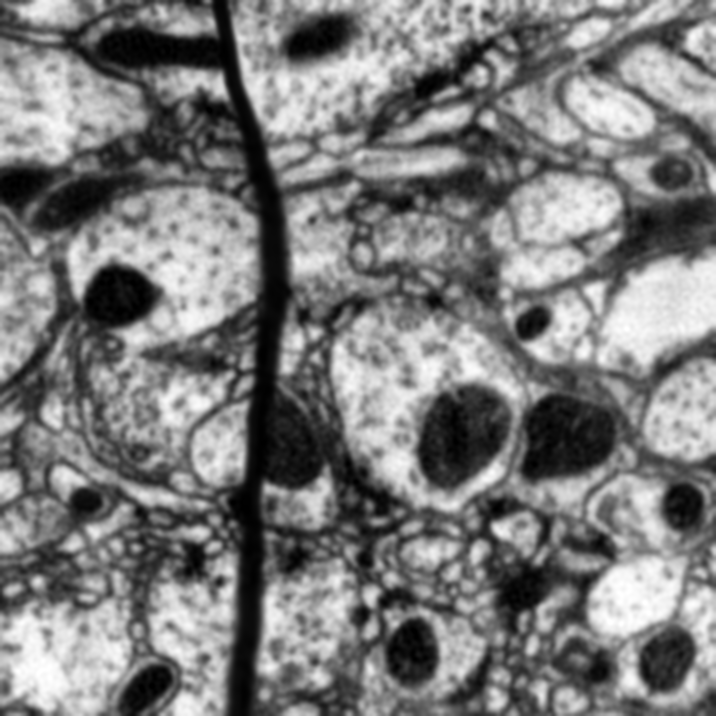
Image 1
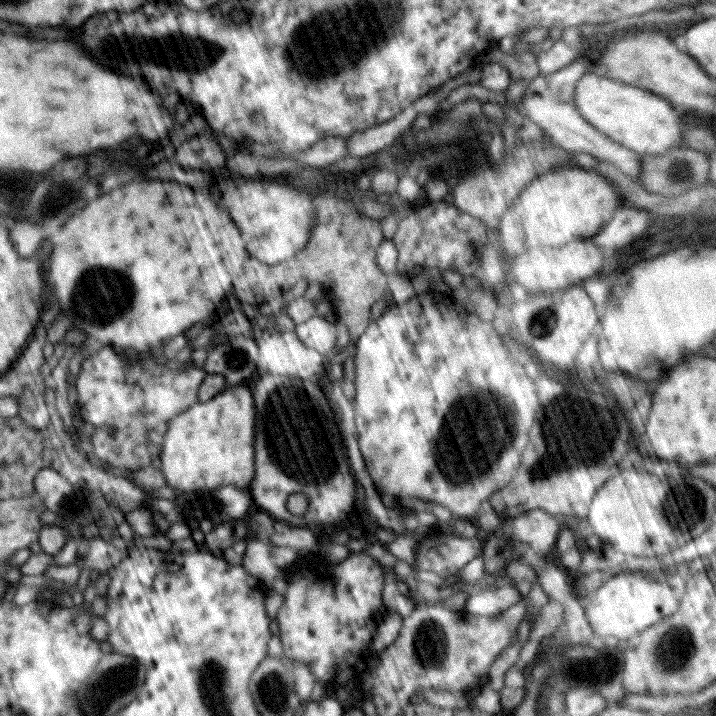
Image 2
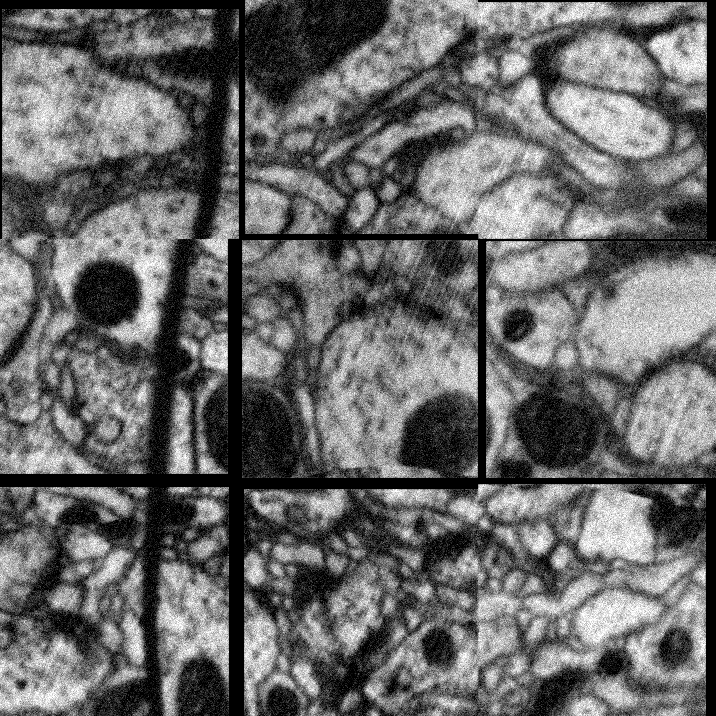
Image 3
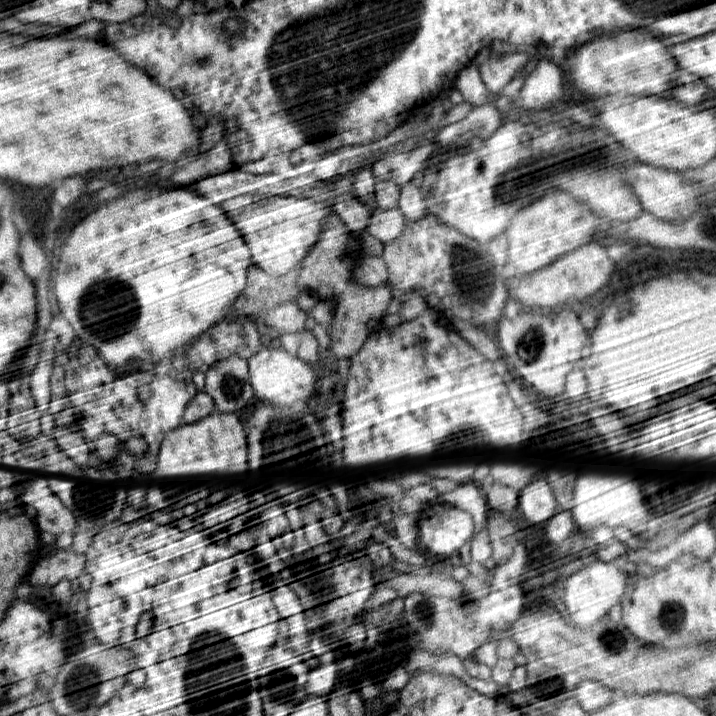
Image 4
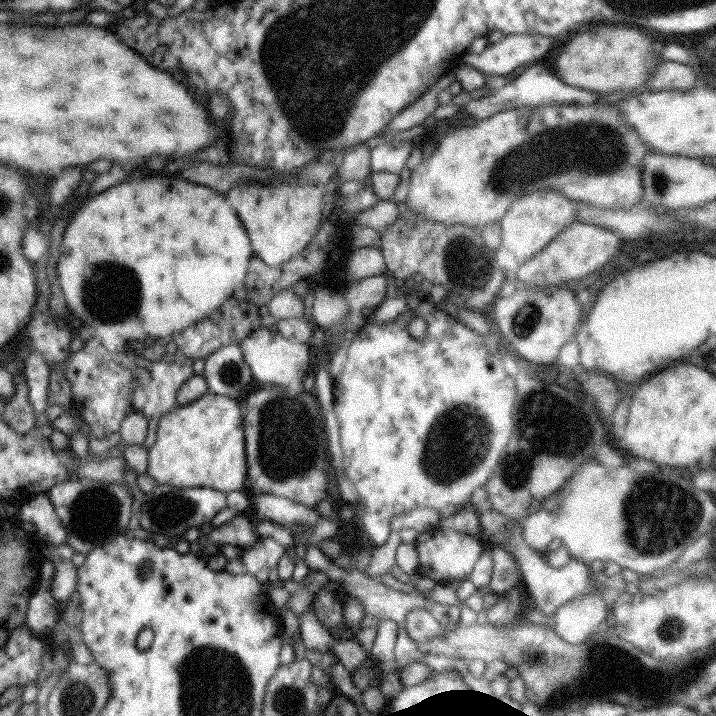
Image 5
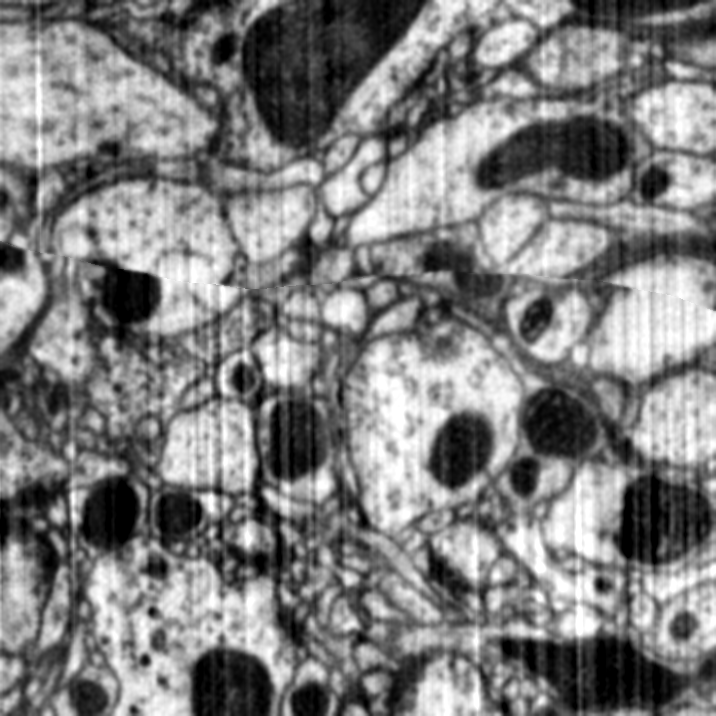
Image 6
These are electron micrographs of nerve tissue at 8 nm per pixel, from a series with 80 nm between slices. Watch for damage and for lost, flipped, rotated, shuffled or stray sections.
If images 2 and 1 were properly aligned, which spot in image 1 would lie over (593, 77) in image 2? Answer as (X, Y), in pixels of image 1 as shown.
(585, 77)

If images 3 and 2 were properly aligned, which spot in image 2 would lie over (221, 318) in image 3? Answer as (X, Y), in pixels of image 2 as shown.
(271, 322)

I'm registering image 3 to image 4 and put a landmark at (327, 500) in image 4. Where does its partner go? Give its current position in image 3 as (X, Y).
(331, 539)

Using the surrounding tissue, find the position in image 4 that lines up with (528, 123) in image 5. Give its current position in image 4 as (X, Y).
(528, 132)

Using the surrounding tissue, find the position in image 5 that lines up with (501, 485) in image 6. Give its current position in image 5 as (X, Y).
(486, 484)

